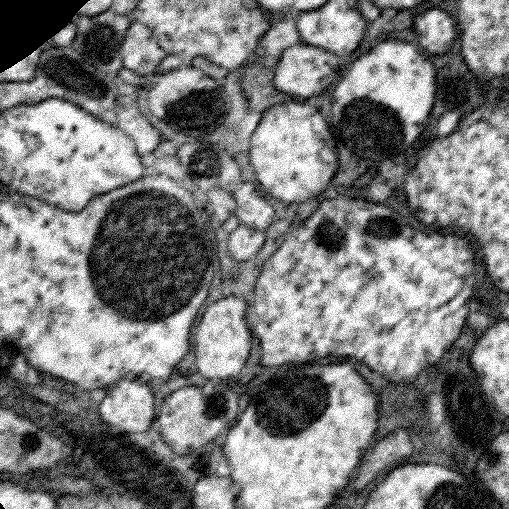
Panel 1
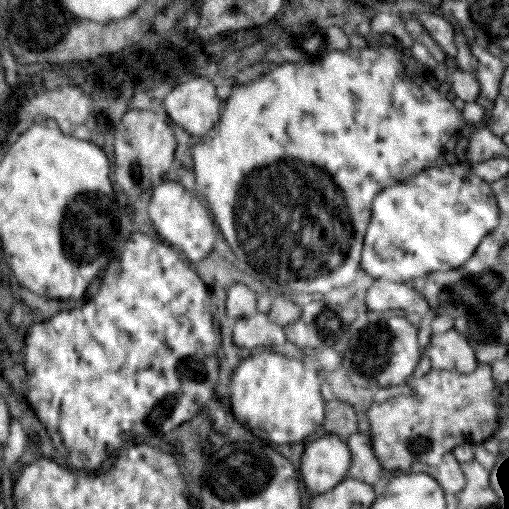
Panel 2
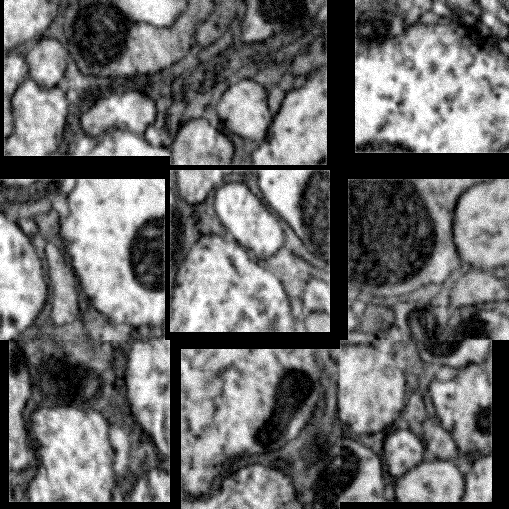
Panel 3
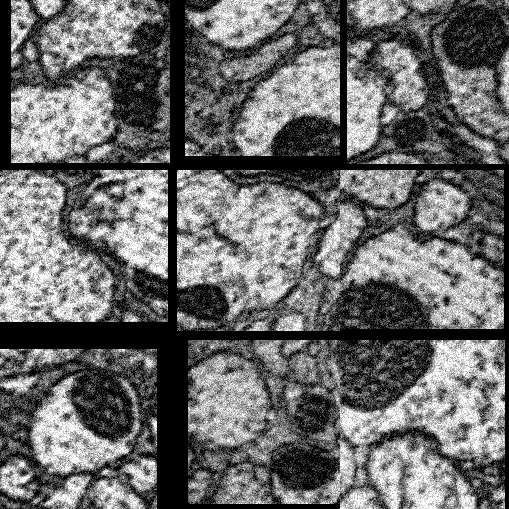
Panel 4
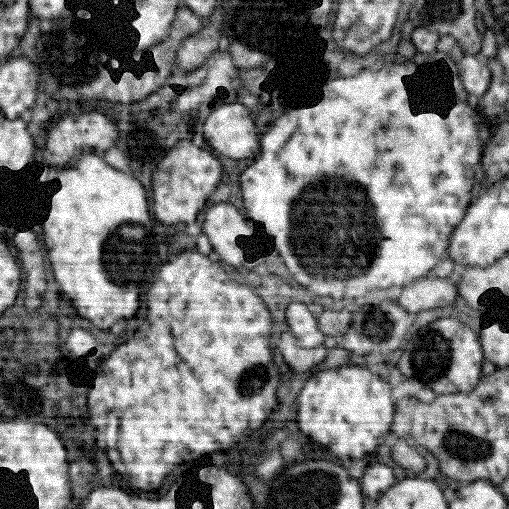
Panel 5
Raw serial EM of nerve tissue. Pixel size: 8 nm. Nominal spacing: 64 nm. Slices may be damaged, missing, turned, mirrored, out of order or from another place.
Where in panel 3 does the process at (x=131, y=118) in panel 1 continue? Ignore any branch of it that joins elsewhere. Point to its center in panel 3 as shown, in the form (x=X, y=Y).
(x=479, y=286)

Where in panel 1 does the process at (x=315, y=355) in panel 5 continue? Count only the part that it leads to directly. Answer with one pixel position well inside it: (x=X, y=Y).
(x=253, y=210)

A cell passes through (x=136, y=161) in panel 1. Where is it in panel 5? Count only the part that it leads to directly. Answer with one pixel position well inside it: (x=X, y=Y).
(x=505, y=214)

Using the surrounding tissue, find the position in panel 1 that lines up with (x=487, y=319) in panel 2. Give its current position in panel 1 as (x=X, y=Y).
(x=93, y=45)

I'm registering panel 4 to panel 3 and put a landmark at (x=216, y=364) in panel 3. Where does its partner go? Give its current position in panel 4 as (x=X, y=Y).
(x=208, y=221)

